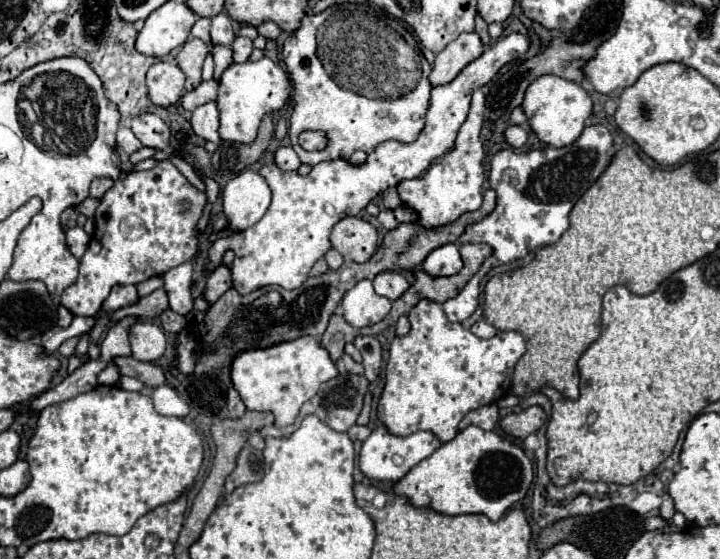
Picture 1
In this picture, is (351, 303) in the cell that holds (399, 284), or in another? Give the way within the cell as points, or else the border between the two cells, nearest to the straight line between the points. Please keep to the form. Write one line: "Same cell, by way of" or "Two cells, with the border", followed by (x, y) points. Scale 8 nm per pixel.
Two cells, with the border (372, 281), (376, 294), (379, 294), (380, 296), (385, 296), (386, 298), (389, 298), (391, 301), (393, 301)

